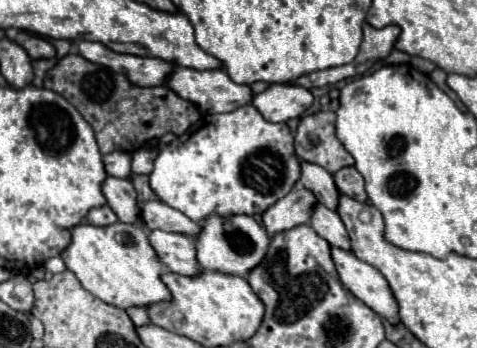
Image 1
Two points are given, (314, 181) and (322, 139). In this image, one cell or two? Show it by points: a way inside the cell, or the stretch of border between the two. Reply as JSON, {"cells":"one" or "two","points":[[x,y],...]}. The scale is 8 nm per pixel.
{"cells":"two","points":[[298,158],[309,161],[309,163],[315,163],[315,165],[320,165],[325,171],[334,176]]}

